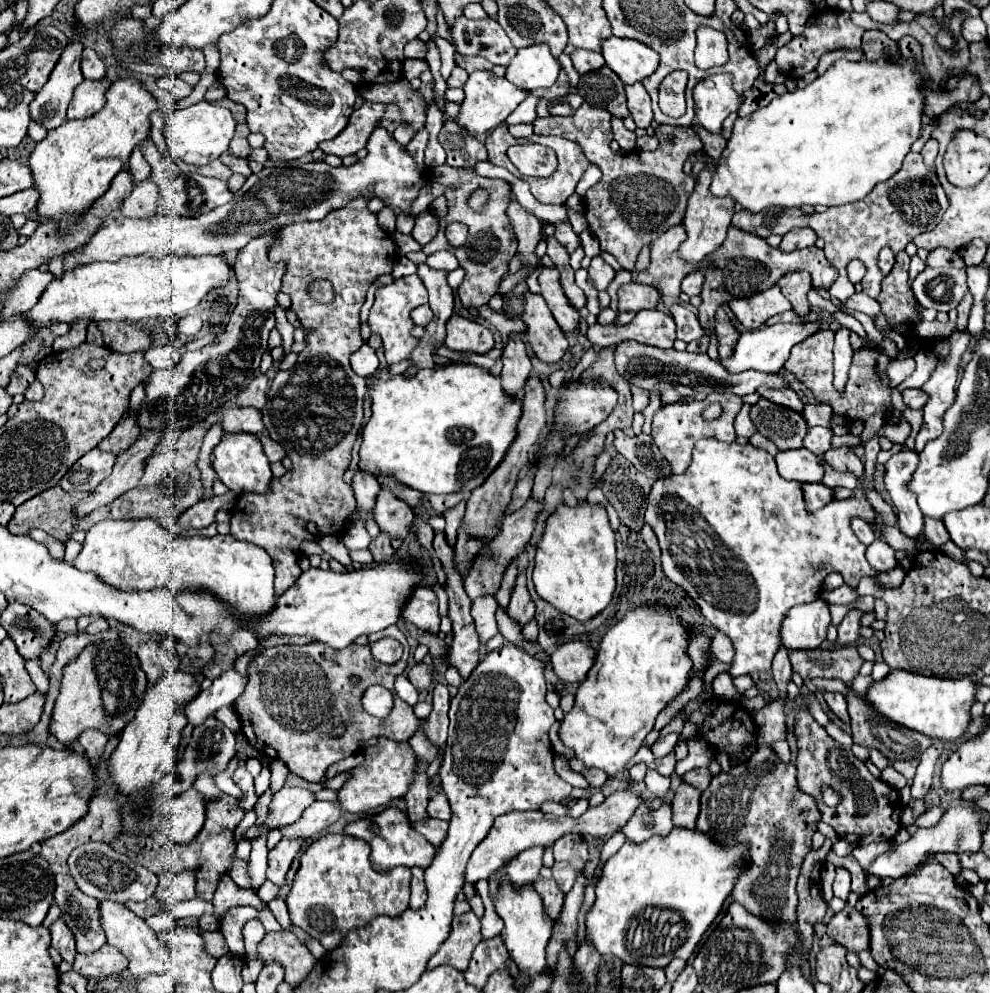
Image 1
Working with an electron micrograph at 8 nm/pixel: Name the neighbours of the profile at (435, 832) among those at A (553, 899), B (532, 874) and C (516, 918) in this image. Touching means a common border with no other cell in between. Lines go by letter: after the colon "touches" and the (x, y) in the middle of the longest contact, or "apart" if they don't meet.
A: apart
B: apart
C: apart

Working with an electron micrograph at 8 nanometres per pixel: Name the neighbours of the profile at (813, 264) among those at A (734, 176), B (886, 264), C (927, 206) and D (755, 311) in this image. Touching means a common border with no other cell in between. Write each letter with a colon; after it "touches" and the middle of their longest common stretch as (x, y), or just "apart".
A: apart
B: apart
C: touches (833, 266)
D: touches (752, 294)

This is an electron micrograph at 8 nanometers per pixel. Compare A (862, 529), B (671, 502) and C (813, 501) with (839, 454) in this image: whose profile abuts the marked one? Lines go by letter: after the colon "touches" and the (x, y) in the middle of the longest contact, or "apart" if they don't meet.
A: apart
B: touches (863, 469)
C: apart

